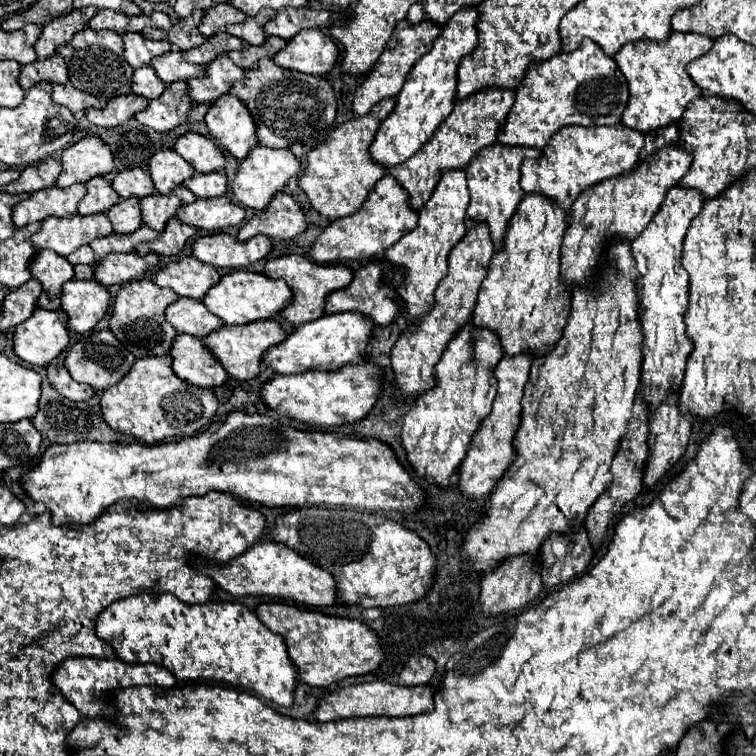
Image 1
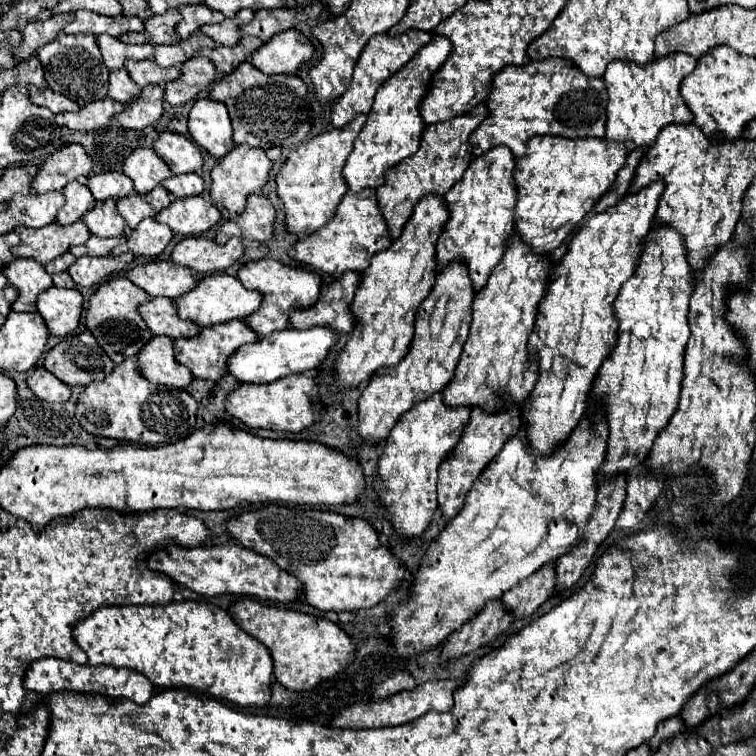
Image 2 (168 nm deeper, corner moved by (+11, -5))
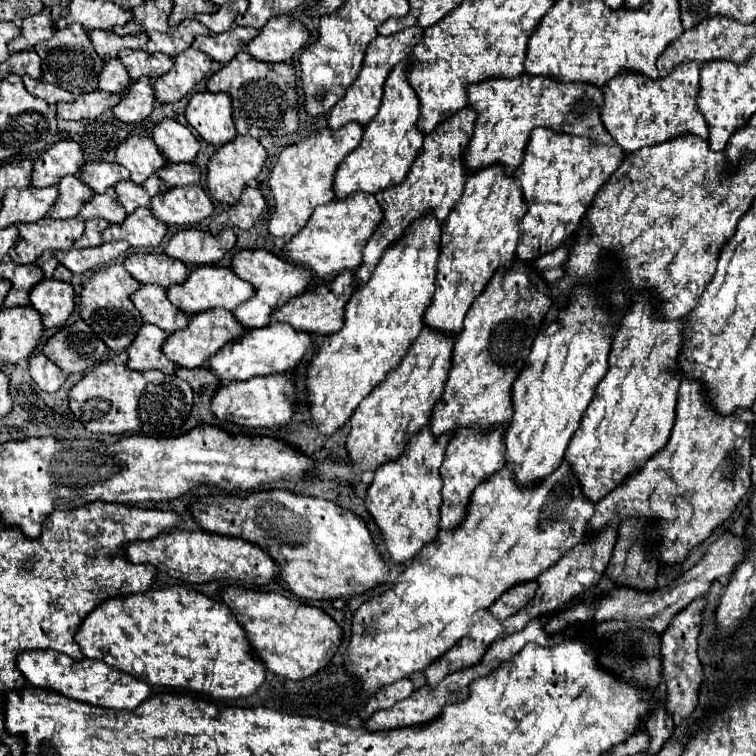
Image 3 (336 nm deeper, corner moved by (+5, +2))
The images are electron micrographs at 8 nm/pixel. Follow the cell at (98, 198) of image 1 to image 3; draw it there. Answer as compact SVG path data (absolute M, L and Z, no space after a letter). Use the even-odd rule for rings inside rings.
M65 176L59 182L59 198L55 206L49 210L51 218L75 218L83 206L83 202L93 198L93 190L75 176Z

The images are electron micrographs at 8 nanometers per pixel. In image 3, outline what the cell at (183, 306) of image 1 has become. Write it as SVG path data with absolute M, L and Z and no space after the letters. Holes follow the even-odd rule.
M143 284L133 296L131 302L141 312L143 320L149 324L155 324L163 328L165 332L173 334L177 330L183 330L187 326L187 316L179 312L177 306L173 306L167 298L167 292L163 286L157 284Z

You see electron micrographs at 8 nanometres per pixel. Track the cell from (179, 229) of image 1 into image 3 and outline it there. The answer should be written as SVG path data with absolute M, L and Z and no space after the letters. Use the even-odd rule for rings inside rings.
M139 208L121 224L111 224L105 230L105 242L127 240L131 246L155 248L167 234L167 224L155 220L149 208Z

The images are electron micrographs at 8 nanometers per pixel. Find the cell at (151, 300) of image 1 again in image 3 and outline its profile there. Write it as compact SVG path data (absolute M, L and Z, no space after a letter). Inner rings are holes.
M111 264L111 266L103 266L103 270L97 270L81 292L79 312L83 320L95 330L95 334L99 334L99 338L103 338L103 342L113 352L127 350L127 346L135 340L137 332L143 326L143 318L131 302L131 294L137 292L139 286L141 284L125 270L123 264Z

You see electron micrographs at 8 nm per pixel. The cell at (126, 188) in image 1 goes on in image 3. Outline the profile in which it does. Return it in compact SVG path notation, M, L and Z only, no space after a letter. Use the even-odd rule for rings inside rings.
M87 164L81 168L79 178L83 182L87 182L87 186L93 188L93 192L103 194L103 190L107 190L109 186L115 186L121 180L129 180L129 170L125 170L119 164Z

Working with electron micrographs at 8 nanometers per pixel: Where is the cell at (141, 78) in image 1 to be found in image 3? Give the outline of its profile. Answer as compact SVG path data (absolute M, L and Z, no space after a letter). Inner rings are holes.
M119 58L107 60L103 66L103 74L99 74L99 88L105 92L121 94L131 84L131 78Z

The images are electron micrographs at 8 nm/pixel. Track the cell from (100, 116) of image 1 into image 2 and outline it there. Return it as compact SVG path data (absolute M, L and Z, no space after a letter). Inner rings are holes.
M101 99L81 107L77 113L65 113L63 119L71 131L93 131L105 127L113 115L121 113L121 109L125 109L123 103L113 99Z

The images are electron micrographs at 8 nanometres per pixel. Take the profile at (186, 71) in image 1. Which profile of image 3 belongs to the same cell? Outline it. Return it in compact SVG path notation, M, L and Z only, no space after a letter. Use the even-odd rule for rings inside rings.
M121 50L119 60L125 64L133 80L139 80L141 76L159 78L173 66L173 58L165 54L149 54L145 50Z

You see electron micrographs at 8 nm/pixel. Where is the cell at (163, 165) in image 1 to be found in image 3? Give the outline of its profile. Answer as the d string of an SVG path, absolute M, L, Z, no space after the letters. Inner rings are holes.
M131 136L117 150L117 164L125 166L131 172L131 180L135 184L143 184L149 176L153 176L159 168L167 164L167 160L157 150L151 138Z

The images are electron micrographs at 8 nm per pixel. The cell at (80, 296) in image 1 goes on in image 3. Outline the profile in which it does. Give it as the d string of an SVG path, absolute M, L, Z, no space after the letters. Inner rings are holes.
M43 280L31 290L31 306L41 314L45 328L61 328L75 310L75 290L69 282Z

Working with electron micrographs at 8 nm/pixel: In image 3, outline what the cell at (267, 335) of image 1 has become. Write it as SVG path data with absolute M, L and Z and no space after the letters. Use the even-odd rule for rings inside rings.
M215 308L215 310L207 310L203 314L195 314L189 318L187 328L173 332L167 342L163 344L163 354L175 362L177 366L183 368L199 368L205 366L227 342L233 342L237 338L241 338L247 332L247 328L233 316L233 312L223 310L223 308Z

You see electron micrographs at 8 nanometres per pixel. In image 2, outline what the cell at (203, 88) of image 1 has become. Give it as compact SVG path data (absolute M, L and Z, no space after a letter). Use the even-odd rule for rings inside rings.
M191 57L181 65L181 79L169 81L165 85L163 101L179 107L193 101L201 91L209 89L215 81L215 67L205 57Z

